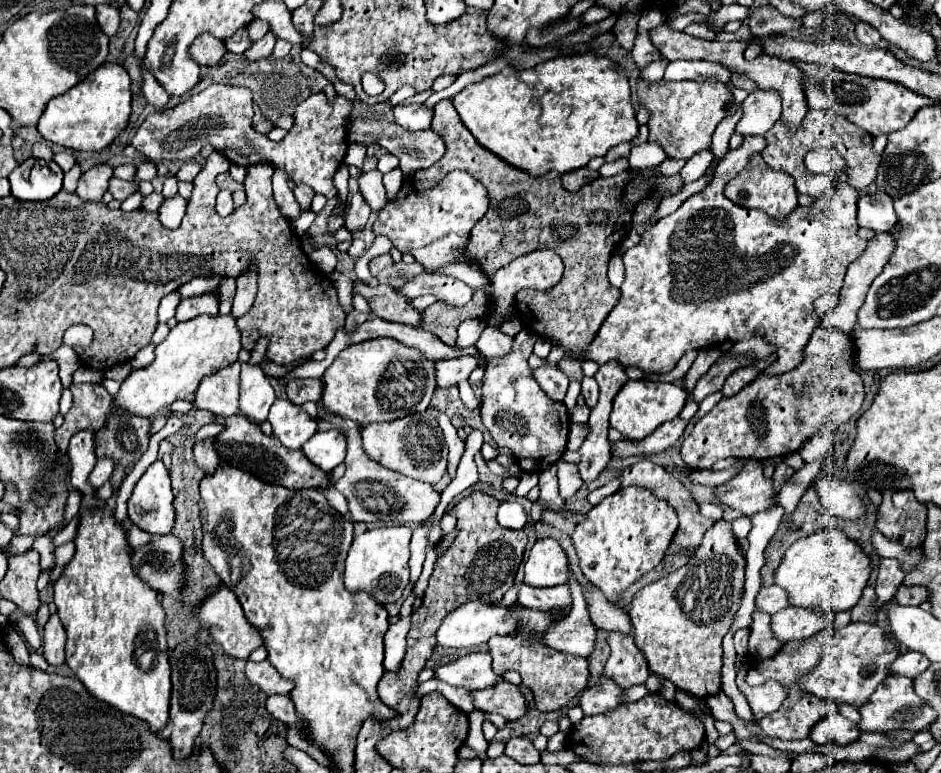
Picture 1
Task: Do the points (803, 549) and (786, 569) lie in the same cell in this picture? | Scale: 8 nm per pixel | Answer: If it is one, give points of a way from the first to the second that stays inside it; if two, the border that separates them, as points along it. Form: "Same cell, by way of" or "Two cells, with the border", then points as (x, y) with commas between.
Same cell, by way of (788, 571)

